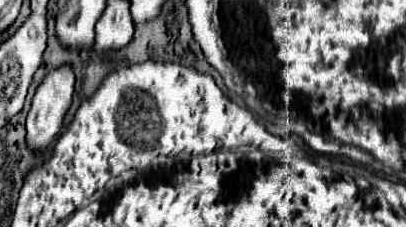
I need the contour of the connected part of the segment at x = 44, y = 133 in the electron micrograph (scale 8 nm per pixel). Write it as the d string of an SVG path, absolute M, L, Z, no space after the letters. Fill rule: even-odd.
M64 64L64 66L58 66L54 70L50 70L46 74L46 78L42 80L42 84L38 86L34 98L32 98L32 108L28 112L28 118L26 118L26 130L28 130L28 136L26 136L26 142L28 142L28 148L36 150L36 148L46 148L54 138L56 134L60 132L60 126L62 126L62 120L64 120L64 114L66 110L70 108L70 102L72 102L72 92L74 92L74 70L70 64Z

